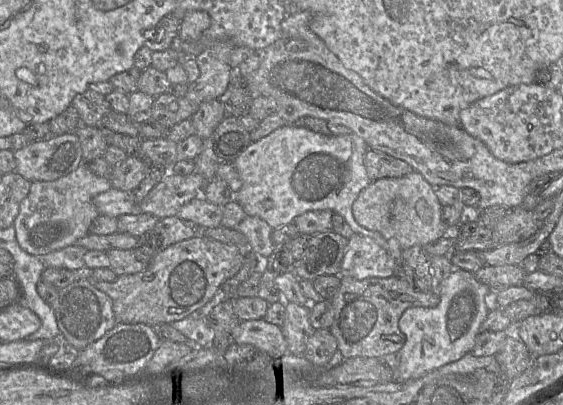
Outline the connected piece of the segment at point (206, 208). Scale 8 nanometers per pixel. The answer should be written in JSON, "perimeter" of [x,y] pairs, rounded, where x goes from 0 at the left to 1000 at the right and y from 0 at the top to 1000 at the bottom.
{"perimeter":[[[359,479],[323,509],[314,526],[314,536],[350,563],[385,563],[393,558],[394,533],[396,514],[369,499]]]}

